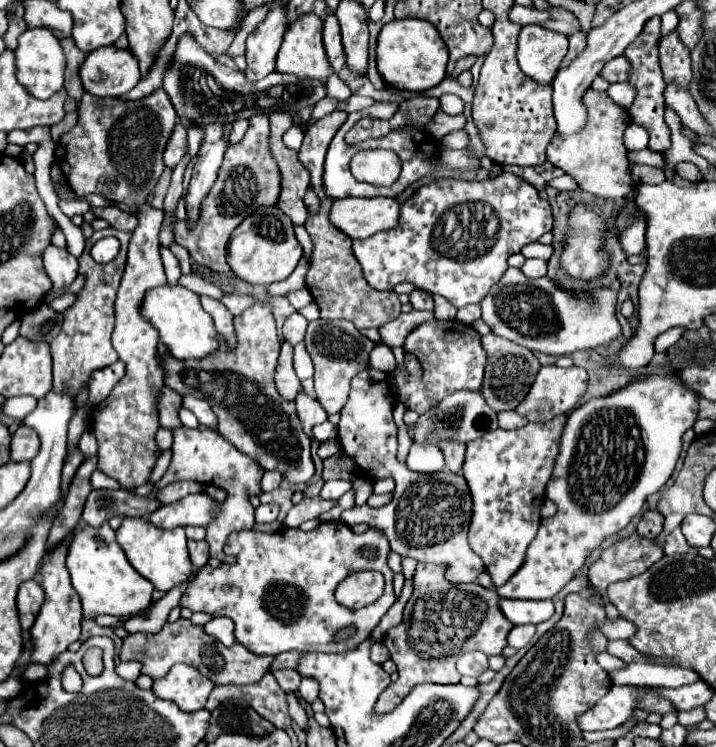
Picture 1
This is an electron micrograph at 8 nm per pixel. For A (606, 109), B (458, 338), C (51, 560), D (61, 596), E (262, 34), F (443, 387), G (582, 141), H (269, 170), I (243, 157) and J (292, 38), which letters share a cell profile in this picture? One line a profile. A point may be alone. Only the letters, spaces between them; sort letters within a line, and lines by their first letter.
A G
B F
C D
E
H I
J

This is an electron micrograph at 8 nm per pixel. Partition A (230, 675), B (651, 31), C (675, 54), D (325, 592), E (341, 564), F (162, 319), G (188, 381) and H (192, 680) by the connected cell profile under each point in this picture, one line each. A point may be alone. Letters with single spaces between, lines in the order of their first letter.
A
B
C
D E
F
G
H

